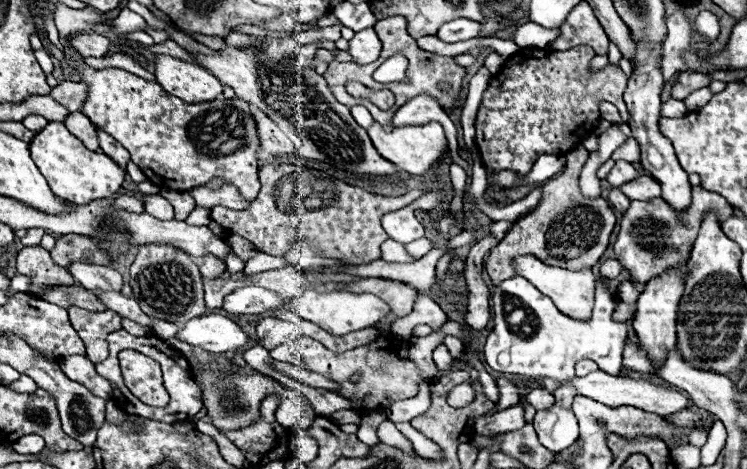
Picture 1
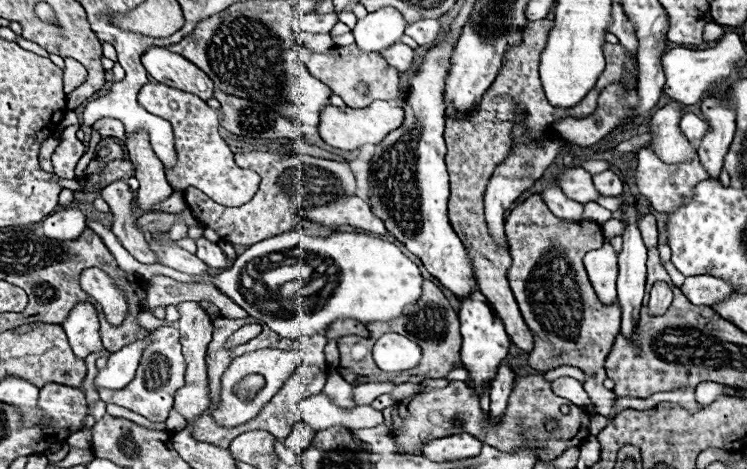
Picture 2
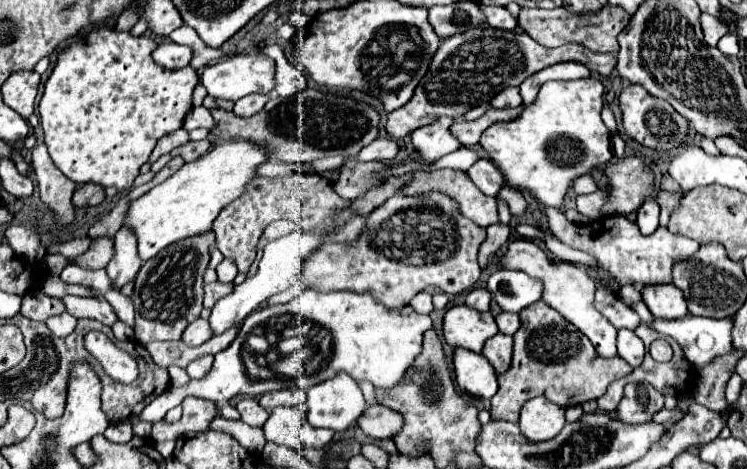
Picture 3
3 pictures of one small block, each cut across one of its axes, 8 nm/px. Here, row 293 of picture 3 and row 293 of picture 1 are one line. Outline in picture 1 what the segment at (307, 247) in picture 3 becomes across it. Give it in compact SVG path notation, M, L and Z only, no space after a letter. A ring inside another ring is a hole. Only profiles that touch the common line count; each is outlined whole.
M244 286L228 294L222 308L238 316L238 314L264 314L264 312L272 312L276 308L286 308L286 306L288 306L288 300L268 288Z

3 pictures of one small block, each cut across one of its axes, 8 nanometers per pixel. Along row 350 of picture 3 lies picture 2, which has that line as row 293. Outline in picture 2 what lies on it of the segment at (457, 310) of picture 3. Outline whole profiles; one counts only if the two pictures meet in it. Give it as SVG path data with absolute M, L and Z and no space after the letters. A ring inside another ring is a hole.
M474 290L468 298L460 298L460 332L462 332L462 366L468 370L468 380L466 384L476 392L476 396L482 396L486 390L490 390L492 376L496 374L496 366L508 356L508 346L510 338L506 336L504 324L496 314L492 312L488 300L480 294L480 290Z

